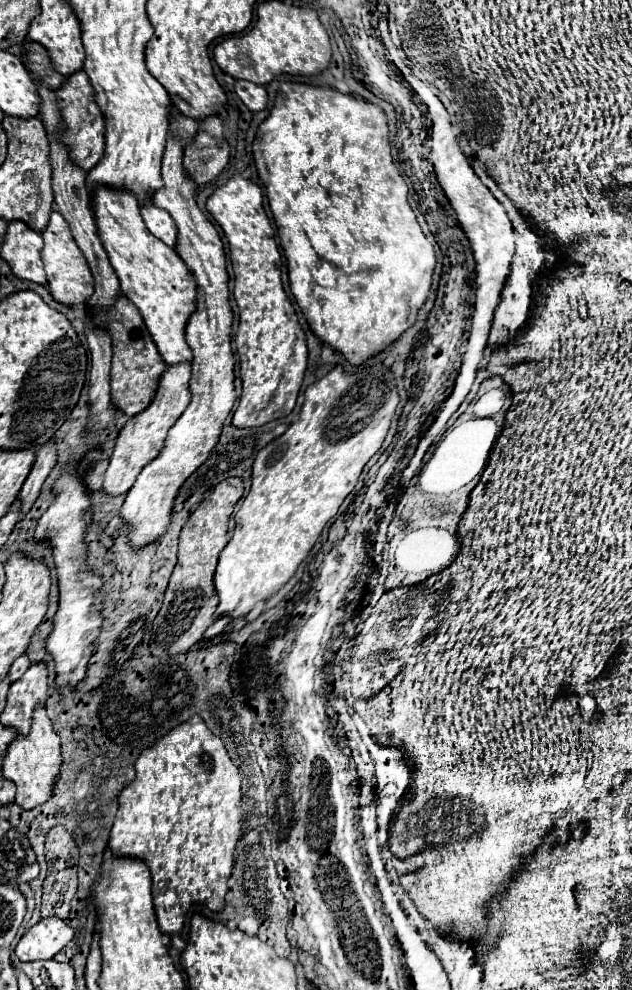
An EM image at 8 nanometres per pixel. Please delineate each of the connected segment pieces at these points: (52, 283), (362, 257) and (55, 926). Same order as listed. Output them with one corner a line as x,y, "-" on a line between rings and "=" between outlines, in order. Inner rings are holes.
52,211
48,227
42,231
42,239
44,239
42,261
48,275
48,289
54,301
62,305
80,305
86,299
90,299
94,291
94,279
90,275
86,259
82,257
82,251
78,249
74,237
70,235
70,227
66,227
66,221
62,219
62,215
58,215
58,211
=
280,83
280,91
276,95
274,107
270,111
270,117
258,127
256,139
254,139
254,161
258,167
258,175
262,183
266,185
266,195
270,203
270,211
274,215
274,221
278,225
278,237
280,245
284,249
286,261
288,261
288,277
290,277
290,289
300,305
312,333
330,345
334,351
342,353
350,365
358,367
370,357
382,353
388,345
392,345
406,329
410,329
416,323
420,307
426,303
430,285
432,285
432,275
434,275
434,265
436,265
436,253
426,235
422,233
416,215
408,203
408,187
398,173
392,153
390,153
390,143
388,143
388,121
384,111
368,103
364,99
358,99
354,95
344,95
336,89
324,89
324,87
312,87
304,83
=
58,917
42,919
36,923
16,945
16,955
20,961
54,959
54,955
74,937
74,929

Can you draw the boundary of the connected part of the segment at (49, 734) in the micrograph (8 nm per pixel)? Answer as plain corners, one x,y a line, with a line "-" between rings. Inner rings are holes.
40,707
38,711
34,711
34,727
32,727
30,735
26,739
16,737
16,741
10,745
8,755
4,759
2,773
18,789
14,803
20,805
26,811
34,809
34,807
38,807
42,803
46,803
52,797
54,783
58,781
60,765
62,765
60,739
58,739
58,735
52,729
52,723
50,723
50,719
46,715
46,709

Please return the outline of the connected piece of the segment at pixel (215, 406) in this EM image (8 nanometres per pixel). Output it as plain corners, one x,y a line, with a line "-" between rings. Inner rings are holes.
172,109
172,133
168,137
168,145
164,151
164,163
162,163
162,181
164,187
158,189
152,195
152,203
166,209
172,219
178,225
178,245
176,253
182,257
182,261
192,271
196,283
198,283
198,305
192,313
188,327
186,327
186,341
192,349
194,361
192,361
192,379
190,379
190,391
192,401
174,423
174,427
168,431
166,447
154,463
148,463
142,473
138,475
134,487
128,491
126,501
122,505
122,521
128,525
128,543
130,547
144,549
150,543
156,543
166,529
170,527
170,515
174,509
174,499
182,487
182,483
210,457
214,451
224,419
234,407
236,393
234,393
234,355
230,347
230,335
232,335
232,307
230,307
230,291
228,291
228,273
226,273
226,255
224,245
214,229
214,225
206,219
206,215
196,205
194,195
194,181
184,175
182,167
182,149
188,139
180,139
180,131
196,133
200,123
188,117
182,117
176,109

